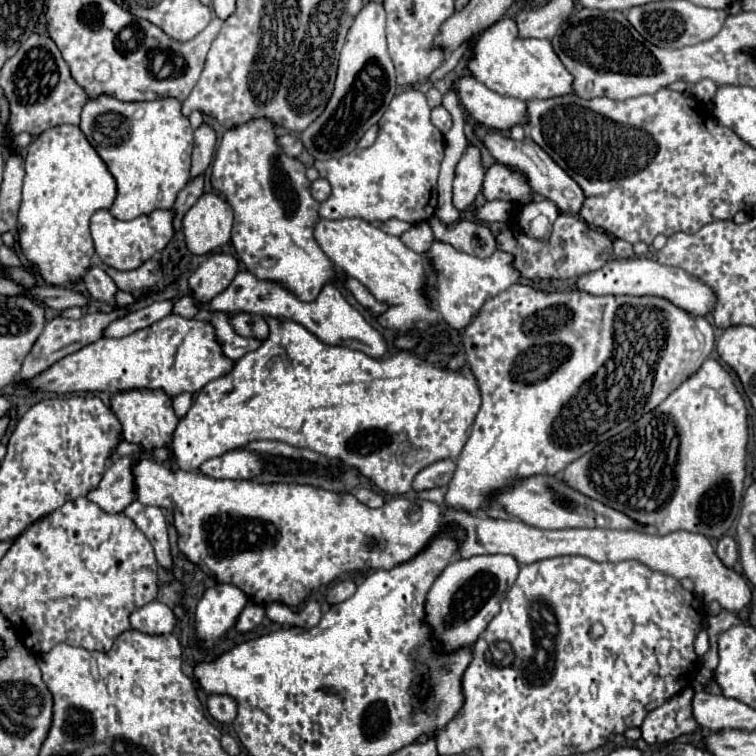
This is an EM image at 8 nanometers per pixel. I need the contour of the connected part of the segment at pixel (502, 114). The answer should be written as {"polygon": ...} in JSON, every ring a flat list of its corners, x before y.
{"polygon":[[473,76,455,80,451,90,457,94,461,106,471,114,471,118,485,128,507,130,515,124,527,122,525,102,493,92]]}

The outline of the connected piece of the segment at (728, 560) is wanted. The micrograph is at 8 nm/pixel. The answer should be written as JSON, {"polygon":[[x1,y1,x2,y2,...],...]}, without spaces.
{"polygon":[[723,536,717,540,717,556,719,560,727,566,727,568,733,568,735,560,737,560,737,544,731,536]]}

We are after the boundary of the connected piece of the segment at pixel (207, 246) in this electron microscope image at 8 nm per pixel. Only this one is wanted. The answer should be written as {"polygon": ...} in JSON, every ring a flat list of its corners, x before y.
{"polygon":[[203,194,183,218,189,252,211,254,231,240,233,208,215,194]]}

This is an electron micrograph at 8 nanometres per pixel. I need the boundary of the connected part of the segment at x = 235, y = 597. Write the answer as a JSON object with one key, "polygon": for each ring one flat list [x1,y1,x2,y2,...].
{"polygon":[[217,584,205,590,195,612,197,638,205,648,211,648,221,640,221,636,235,624,245,604,245,592,233,584]]}

